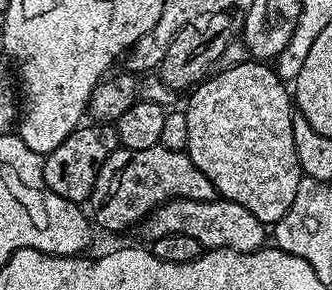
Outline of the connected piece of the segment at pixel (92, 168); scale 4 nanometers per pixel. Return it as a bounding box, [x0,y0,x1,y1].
[42,121,119,204]

